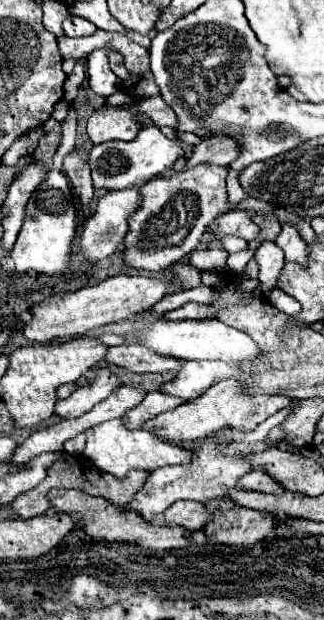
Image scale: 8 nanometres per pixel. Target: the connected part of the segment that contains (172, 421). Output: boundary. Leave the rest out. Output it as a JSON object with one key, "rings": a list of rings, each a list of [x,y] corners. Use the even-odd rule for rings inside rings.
{"rings":[[[234,378],[218,382],[216,386],[212,386],[208,392],[204,392],[202,396],[198,396],[192,402],[184,402],[174,410],[168,410],[164,414],[158,414],[156,418],[148,420],[142,428],[154,432],[156,436],[160,436],[162,440],[168,440],[172,444],[182,442],[182,440],[204,440],[212,434],[216,434],[218,430],[226,428],[226,426],[234,426],[238,430],[254,430],[260,422],[264,422],[268,416],[276,414],[282,408],[288,408],[292,404],[294,398],[290,396],[282,396],[282,394],[274,394],[274,396],[264,396],[264,394],[246,394],[242,382],[234,382]]]}

